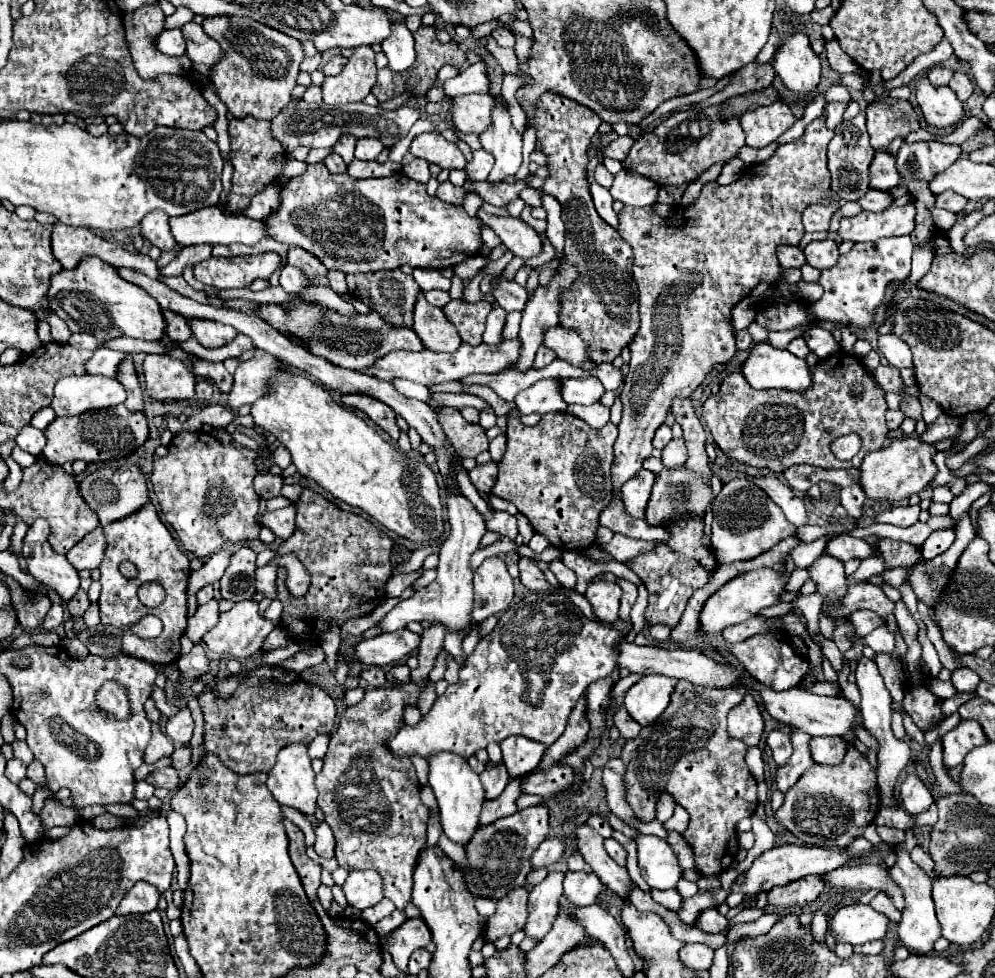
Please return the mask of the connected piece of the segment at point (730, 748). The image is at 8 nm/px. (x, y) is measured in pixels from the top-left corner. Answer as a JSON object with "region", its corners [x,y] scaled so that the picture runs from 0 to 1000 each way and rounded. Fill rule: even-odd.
{"region":[[[682,695],[666,732],[646,744],[624,769],[626,779],[630,779],[630,820],[644,840],[659,836],[659,820],[666,808],[676,812],[678,820],[692,830],[694,838],[686,857],[696,869],[698,892],[705,896],[723,896],[735,888],[743,871],[739,845],[761,826],[761,800],[749,781],[751,763],[731,751],[729,738],[731,728],[749,710],[747,699],[739,703],[698,703]],[[721,785],[725,785],[725,793],[719,793]]]}

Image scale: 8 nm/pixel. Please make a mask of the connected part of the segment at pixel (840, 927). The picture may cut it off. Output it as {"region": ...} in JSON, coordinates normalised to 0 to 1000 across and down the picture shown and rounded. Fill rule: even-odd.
{"region":[[[851,924],[845,926],[833,943],[835,957],[841,963],[851,965],[869,965],[875,961],[885,961],[891,953],[893,939],[881,930],[877,930],[873,924]]]}

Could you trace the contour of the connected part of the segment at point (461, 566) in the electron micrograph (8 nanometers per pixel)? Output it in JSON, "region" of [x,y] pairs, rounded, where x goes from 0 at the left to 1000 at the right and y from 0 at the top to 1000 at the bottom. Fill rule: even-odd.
{"region":[[[447,495],[447,513],[449,513],[449,534],[451,534],[451,540],[453,540],[453,546],[451,550],[445,554],[443,558],[443,564],[441,564],[441,579],[439,579],[439,591],[429,599],[429,601],[423,601],[421,605],[417,605],[411,613],[405,613],[401,616],[379,640],[385,644],[385,646],[397,646],[401,642],[407,642],[411,636],[425,636],[429,634],[431,638],[445,638],[449,642],[449,646],[463,646],[467,642],[473,642],[475,640],[475,634],[473,634],[473,622],[475,622],[475,587],[471,583],[471,571],[473,566],[479,562],[485,546],[489,544],[489,538],[487,538],[487,528],[467,509],[467,505],[461,501],[461,503],[453,503],[453,499],[449,499]]]}

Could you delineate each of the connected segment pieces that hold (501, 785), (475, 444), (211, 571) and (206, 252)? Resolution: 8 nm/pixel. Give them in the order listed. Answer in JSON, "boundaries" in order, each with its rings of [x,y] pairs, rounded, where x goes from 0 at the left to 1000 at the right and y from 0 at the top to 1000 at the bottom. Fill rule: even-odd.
{"boundaries":[[[[502,779],[502,781],[489,781],[487,789],[483,791],[483,800],[485,800],[485,806],[487,806],[489,818],[499,816],[508,808],[508,804],[512,800],[512,791],[510,791],[508,781],[506,779]]],[[[441,419],[441,434],[463,468],[479,468],[485,460],[489,460],[491,450],[487,440],[481,434],[471,434],[461,419]]],[[[220,562],[200,583],[192,585],[192,589],[190,589],[190,601],[188,601],[190,607],[198,607],[202,601],[220,595],[222,589],[224,589],[224,585],[226,585],[226,581],[230,579],[230,571],[232,571],[230,562]]],[[[200,249],[200,252],[188,252],[178,258],[178,262],[164,274],[160,274],[163,282],[183,282],[184,276],[188,271],[196,271],[204,268],[212,262],[212,249]]]]}

